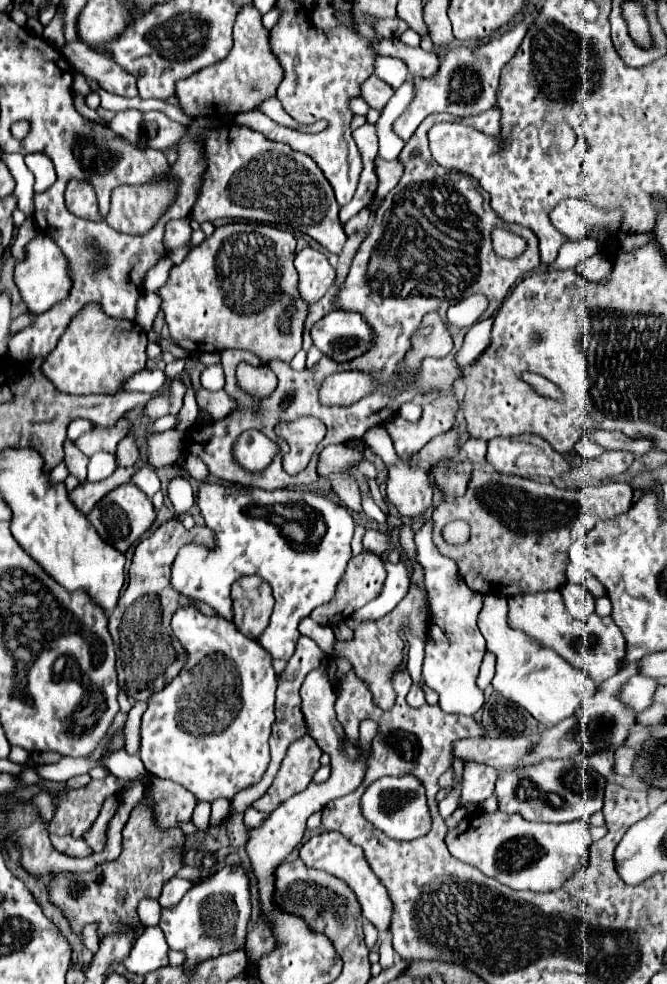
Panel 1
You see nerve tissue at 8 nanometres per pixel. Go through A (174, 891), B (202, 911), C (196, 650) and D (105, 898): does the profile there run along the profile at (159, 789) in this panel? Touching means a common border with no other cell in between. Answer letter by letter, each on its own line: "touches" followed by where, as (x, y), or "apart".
A: apart
B: apart
C: touches (180, 785)
D: touches (155, 817)

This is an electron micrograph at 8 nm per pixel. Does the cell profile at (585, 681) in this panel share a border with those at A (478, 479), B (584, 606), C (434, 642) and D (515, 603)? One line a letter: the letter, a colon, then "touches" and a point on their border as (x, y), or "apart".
A: touches (497, 595)
B: apart
C: touches (478, 627)
D: touches (547, 646)

